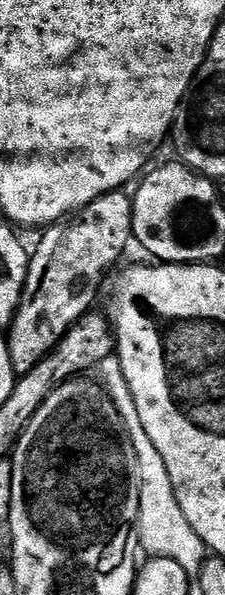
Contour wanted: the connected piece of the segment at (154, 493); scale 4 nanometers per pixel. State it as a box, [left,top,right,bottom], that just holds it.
[98,354,206,578]

